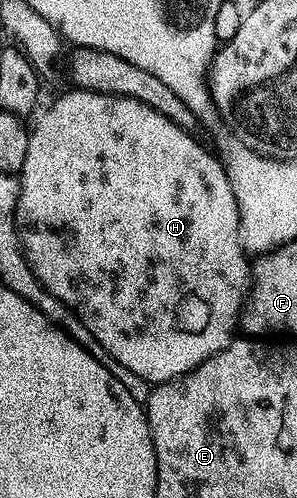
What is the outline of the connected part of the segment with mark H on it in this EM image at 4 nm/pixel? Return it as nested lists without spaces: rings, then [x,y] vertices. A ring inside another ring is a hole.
[[[82,90],[72,91],[73,92],[65,93],[64,96],[57,97],[43,113],[41,113],[42,111],[38,113],[38,116],[40,115],[39,121],[36,122],[35,128],[33,124],[33,127],[30,129],[29,154],[25,154],[23,170],[18,173],[17,176],[19,181],[18,211],[21,213],[21,232],[23,247],[27,253],[27,260],[31,264],[33,274],[42,282],[45,290],[49,290],[49,294],[53,294],[53,298],[57,298],[70,312],[75,313],[79,321],[87,327],[93,339],[96,340],[113,359],[121,362],[121,366],[125,366],[125,370],[133,370],[133,374],[137,374],[137,378],[147,381],[148,385],[163,384],[166,380],[175,380],[178,376],[184,376],[185,373],[191,372],[198,364],[205,362],[213,354],[221,351],[226,344],[231,343],[233,337],[236,335],[239,314],[243,311],[243,301],[247,299],[247,289],[251,282],[251,264],[249,263],[249,253],[243,246],[243,231],[239,228],[239,211],[237,210],[235,195],[231,189],[227,172],[223,169],[222,159],[206,152],[206,150],[191,137],[192,133],[188,131],[188,129],[177,126],[172,120],[165,118],[165,114],[157,114],[157,110],[145,106],[145,102],[137,102],[128,96],[110,96],[109,94],[101,94],[100,92],[84,92]]]

